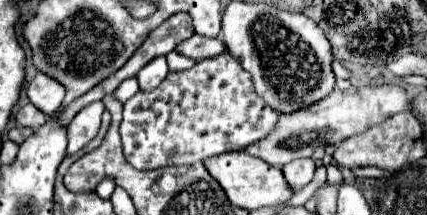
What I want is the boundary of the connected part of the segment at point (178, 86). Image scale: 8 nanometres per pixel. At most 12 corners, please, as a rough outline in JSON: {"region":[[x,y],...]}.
{"region":[[230,53],[124,103],[136,169],[240,151],[278,113]]}

